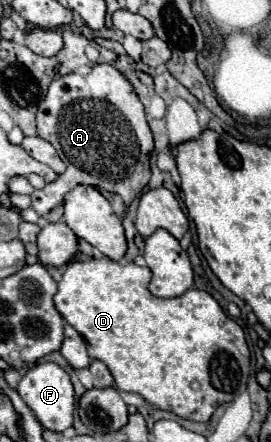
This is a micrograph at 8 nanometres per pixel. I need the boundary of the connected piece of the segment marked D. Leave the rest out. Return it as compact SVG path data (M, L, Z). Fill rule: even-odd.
M86 259L86 261L72 261L68 263L60 283L58 283L58 293L54 295L54 305L58 309L58 313L66 319L66 323L70 323L86 341L86 347L88 347L88 355L92 359L100 359L102 363L106 363L106 367L110 369L114 381L116 381L116 387L120 391L130 391L130 393L138 393L142 395L148 403L152 403L154 407L158 409L164 409L164 411L172 411L176 413L178 417L184 417L184 419L190 419L190 421L210 421L214 409L222 403L228 403L232 399L236 399L240 393L246 391L246 381L248 381L248 375L250 375L251 358L250 351L248 351L248 345L246 345L246 339L242 327L230 319L224 309L218 305L218 301L206 293L206 291L200 291L200 289L188 289L184 295L180 297L174 297L174 299L158 299L154 297L150 291L148 291L148 281L150 281L150 269L148 267L138 267L136 263L128 263L128 265L118 265L116 261L112 259Z

